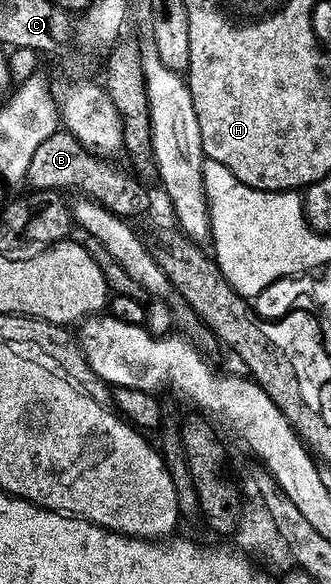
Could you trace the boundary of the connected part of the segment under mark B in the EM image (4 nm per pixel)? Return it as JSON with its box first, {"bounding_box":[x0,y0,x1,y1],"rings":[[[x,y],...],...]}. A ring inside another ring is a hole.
{"bounding_box":[27,128,149,220],"rings":[[[58,128],[53,135],[48,136],[43,144],[35,151],[31,159],[27,182],[30,187],[39,190],[78,190],[78,195],[84,196],[88,201],[98,202],[106,206],[115,216],[126,220],[134,220],[140,214],[149,210],[149,194],[141,186],[136,186],[132,178],[124,174],[108,157],[93,154],[83,144],[68,133],[64,128]]]}

